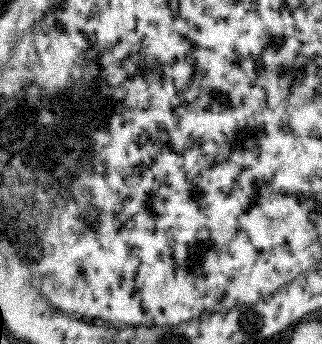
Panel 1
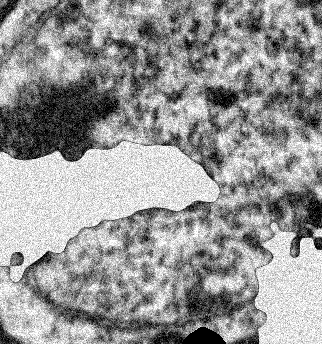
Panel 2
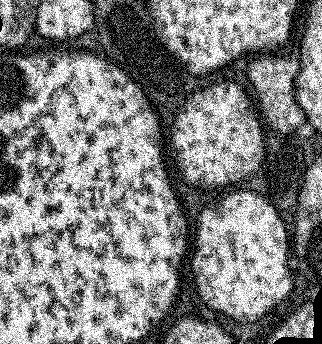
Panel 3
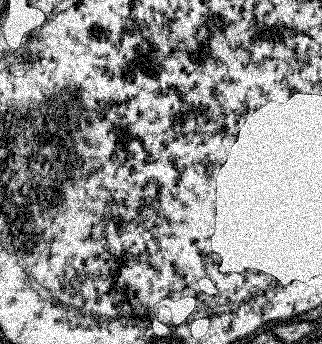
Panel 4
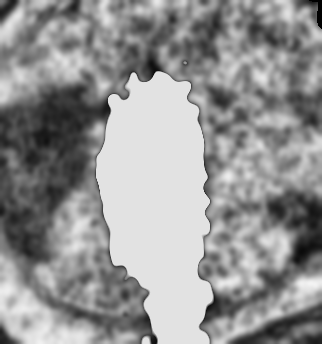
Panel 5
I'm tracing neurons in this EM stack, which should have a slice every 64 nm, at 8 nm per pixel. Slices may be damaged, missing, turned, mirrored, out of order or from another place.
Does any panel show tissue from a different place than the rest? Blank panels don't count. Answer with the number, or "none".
3

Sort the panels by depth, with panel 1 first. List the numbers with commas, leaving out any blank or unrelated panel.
1, 2, 5, 4

